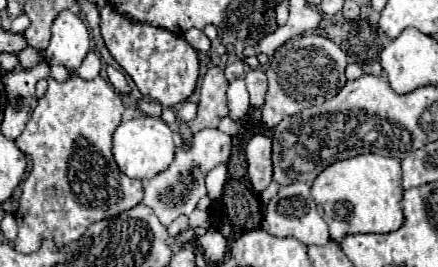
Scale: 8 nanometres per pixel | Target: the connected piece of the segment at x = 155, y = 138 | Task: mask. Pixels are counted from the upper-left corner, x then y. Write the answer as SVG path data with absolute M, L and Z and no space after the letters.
M141 116L141 118L125 120L125 122L119 124L119 128L113 134L115 162L129 178L149 180L149 178L157 176L159 172L163 172L163 170L167 170L171 166L173 154L175 154L173 132L161 118Z

